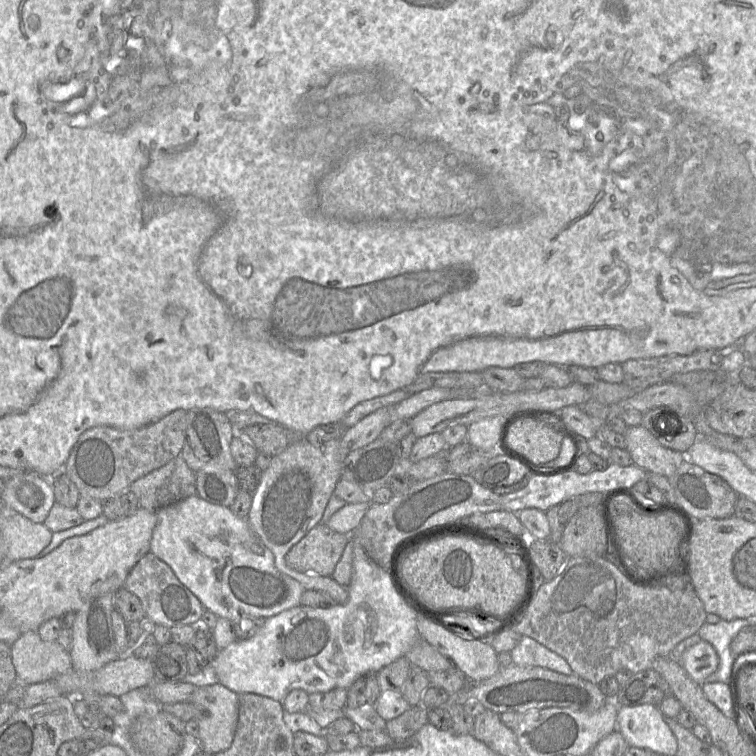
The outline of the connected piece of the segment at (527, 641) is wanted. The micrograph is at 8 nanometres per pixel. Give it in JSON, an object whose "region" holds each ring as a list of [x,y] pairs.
{"region":[[[521,636],[510,656],[513,664],[517,666],[538,666],[565,675],[574,674],[563,657],[528,636]]]}

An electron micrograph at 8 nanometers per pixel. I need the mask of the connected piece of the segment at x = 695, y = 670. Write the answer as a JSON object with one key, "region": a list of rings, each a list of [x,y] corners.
{"region":[[[701,640],[683,654],[680,663],[696,683],[703,685],[717,670],[719,657],[709,642]]]}

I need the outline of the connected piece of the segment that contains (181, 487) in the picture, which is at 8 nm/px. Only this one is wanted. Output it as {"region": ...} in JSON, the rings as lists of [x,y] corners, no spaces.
{"region":[[[178,455],[134,481],[129,490],[137,496],[141,508],[156,511],[196,495],[196,474]]]}

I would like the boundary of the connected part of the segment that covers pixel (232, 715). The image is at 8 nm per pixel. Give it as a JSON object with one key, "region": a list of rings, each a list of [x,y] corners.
{"region":[[[220,683],[197,687],[189,703],[198,710],[200,748],[211,755],[227,750],[233,741],[237,721],[238,694]]]}

